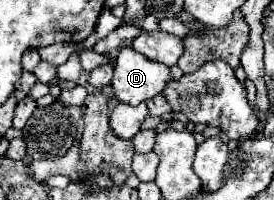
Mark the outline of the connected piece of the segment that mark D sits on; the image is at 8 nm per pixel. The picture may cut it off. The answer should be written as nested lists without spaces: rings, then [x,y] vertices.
[[[123,47],[115,59],[115,75],[111,87],[115,97],[127,105],[139,105],[163,91],[171,81],[167,65],[149,61],[131,47]]]

